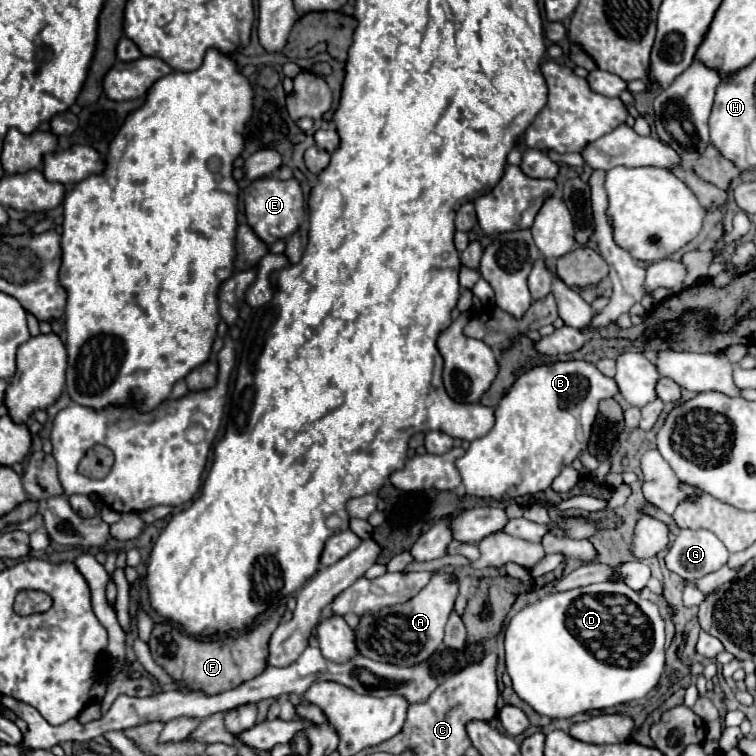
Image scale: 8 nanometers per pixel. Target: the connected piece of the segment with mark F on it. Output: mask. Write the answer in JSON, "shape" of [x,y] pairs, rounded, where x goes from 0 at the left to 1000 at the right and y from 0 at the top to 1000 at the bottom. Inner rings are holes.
{"shape":[[[369,800],[356,821],[335,827],[327,837],[303,843],[303,851],[284,848],[279,843],[255,843],[242,837],[234,827],[226,821],[210,821],[202,829],[202,840],[197,848],[202,872],[237,903],[253,909],[253,911],[269,911],[271,917],[290,917],[306,909],[313,909],[316,903],[335,898],[351,885],[351,869],[353,869],[353,848],[358,837],[366,829],[369,816],[374,813],[377,800]]]}

